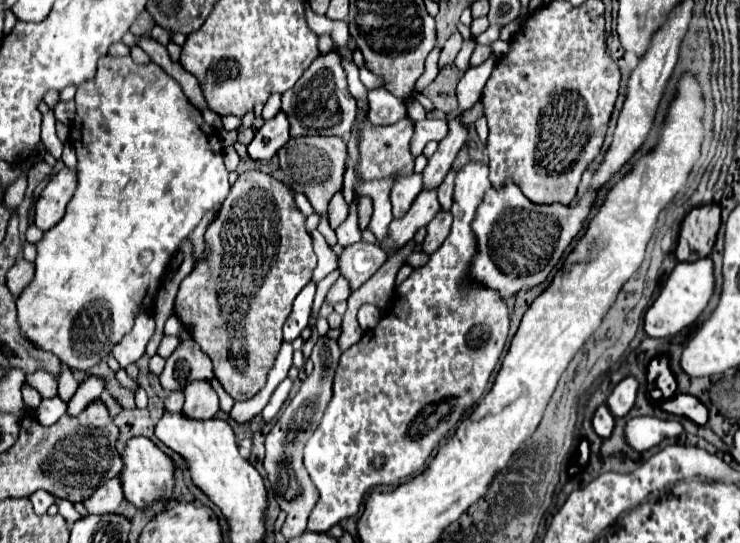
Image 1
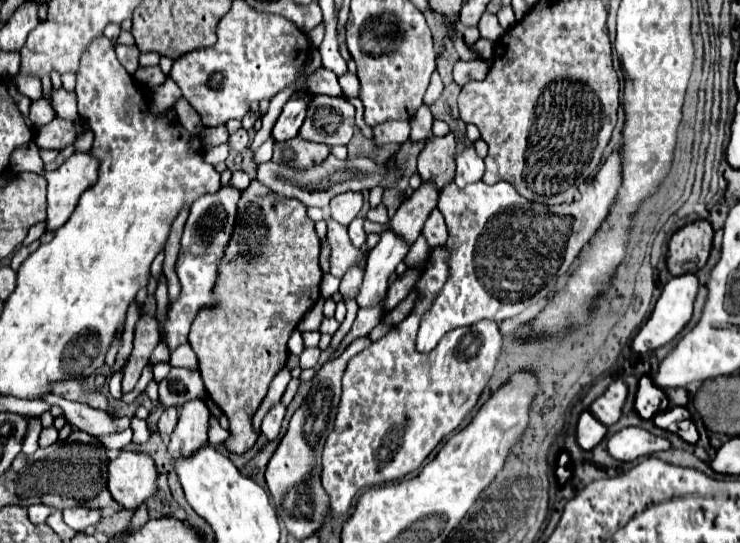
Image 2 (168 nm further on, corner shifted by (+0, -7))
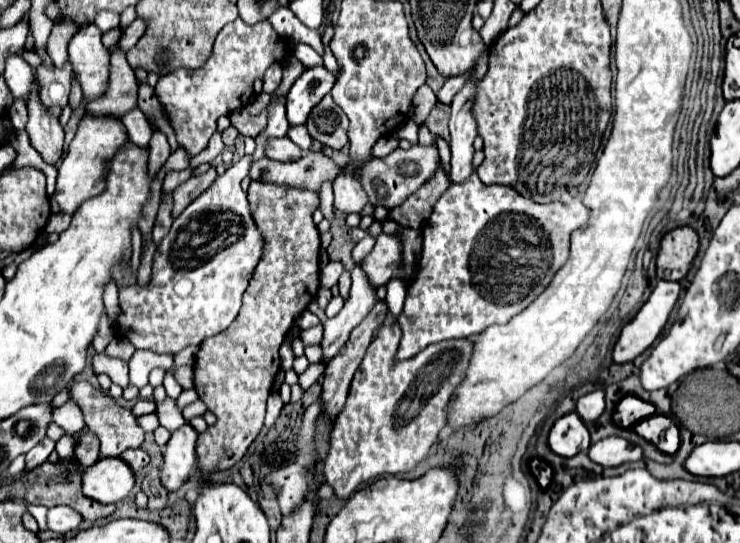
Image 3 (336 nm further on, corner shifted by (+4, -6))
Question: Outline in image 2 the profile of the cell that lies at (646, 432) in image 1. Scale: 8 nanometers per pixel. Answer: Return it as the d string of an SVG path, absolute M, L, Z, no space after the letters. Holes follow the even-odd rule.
M626 427L608 439L608 453L618 461L634 461L670 449L664 437L654 437L640 427Z

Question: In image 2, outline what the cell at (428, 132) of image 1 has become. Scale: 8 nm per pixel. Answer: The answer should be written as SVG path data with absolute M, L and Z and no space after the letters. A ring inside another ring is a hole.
M616 149L576 201L552 207L524 199L506 181L496 185L478 181L464 189L450 183L441 191L438 209L448 227L448 239L442 245L450 251L448 281L422 315L416 351L428 353L452 329L484 319L500 323L548 299L558 279L570 271L580 249L606 219L620 187L620 167L620 149Z

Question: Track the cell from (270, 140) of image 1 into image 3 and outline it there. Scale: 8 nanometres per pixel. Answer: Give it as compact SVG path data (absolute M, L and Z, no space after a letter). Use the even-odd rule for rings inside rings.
M324 66L308 68L286 96L286 118L290 126L306 122L314 104L318 104L334 86L334 76Z

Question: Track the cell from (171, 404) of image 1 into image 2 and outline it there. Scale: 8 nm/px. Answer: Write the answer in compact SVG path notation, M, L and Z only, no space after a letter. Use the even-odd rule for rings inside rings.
M174 407L164 409L164 413L160 417L160 423L158 423L158 431L162 435L170 435L176 427L176 419L178 419L178 409L174 409Z

